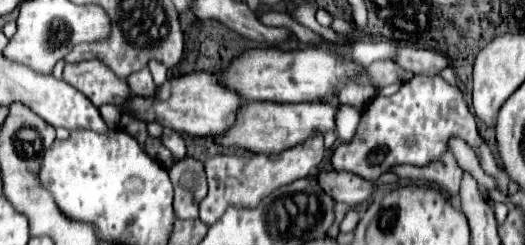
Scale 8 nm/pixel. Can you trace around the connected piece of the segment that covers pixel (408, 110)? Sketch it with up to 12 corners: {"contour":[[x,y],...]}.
{"contour":[[416,74],[372,98],[334,170],[376,180],[424,166],[450,136],[480,148],[508,196],[508,174],[480,138],[462,90]]}

